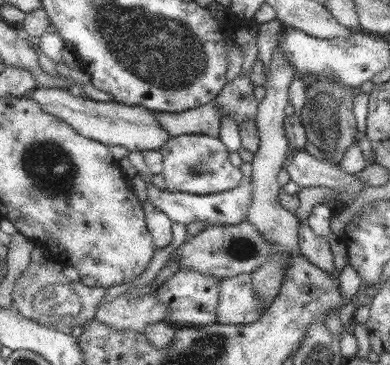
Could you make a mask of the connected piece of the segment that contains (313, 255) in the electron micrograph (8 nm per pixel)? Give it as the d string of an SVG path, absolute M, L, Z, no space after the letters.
M299 220L297 251L311 264L318 266L323 272L337 279L337 272L333 262L330 246L325 237L315 235L307 226L305 220Z

